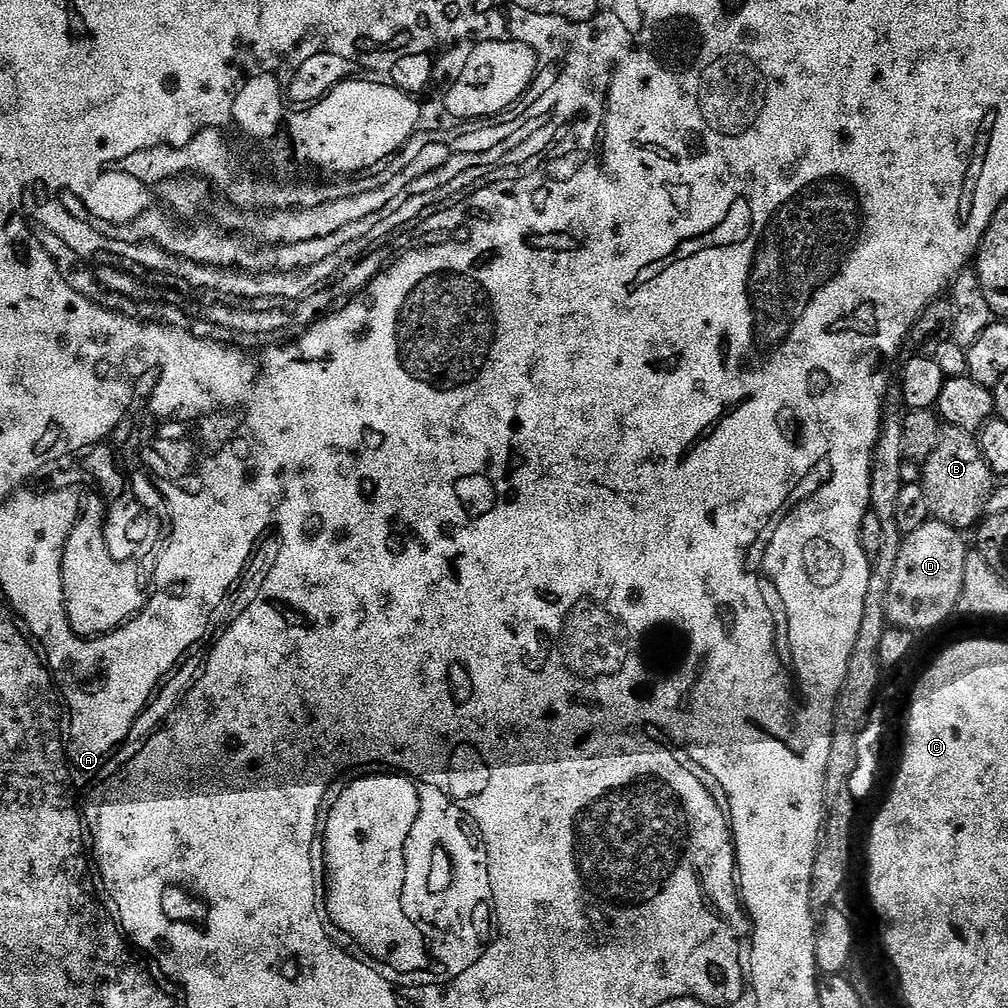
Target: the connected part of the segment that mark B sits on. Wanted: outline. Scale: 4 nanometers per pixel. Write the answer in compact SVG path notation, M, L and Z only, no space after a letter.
M949 427L936 448L922 464L922 483L935 519L951 528L972 528L988 511L988 500L994 491L994 473L980 453L977 437L961 428Z

